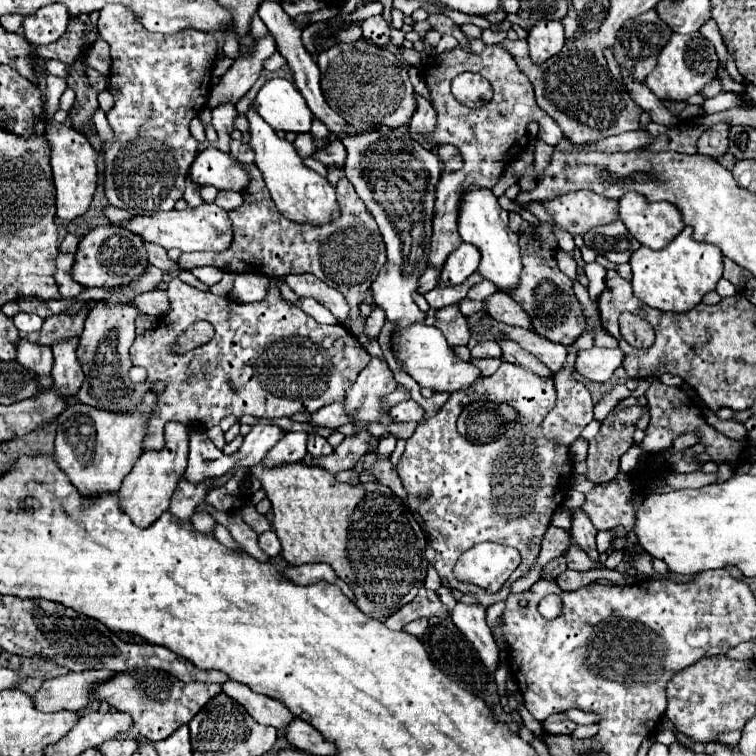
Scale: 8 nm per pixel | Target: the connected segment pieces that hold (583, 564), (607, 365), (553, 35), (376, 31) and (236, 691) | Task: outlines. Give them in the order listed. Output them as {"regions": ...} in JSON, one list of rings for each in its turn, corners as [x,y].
{"regions":[[[[571,544],[571,546],[569,546],[569,550],[565,552],[565,558],[567,558],[567,566],[569,566],[571,570],[585,572],[585,570],[591,570],[591,568],[603,568],[603,564],[591,562],[589,556],[587,556],[577,544]]],[[[589,348],[579,350],[575,360],[575,372],[585,376],[591,382],[607,382],[613,372],[623,364],[621,348]]],[[[541,20],[529,32],[529,56],[535,64],[543,64],[551,56],[559,54],[565,44],[563,26],[559,20]]],[[[371,16],[371,18],[363,20],[361,28],[363,28],[363,38],[365,40],[371,40],[377,46],[389,44],[391,28],[389,28],[389,22],[383,16]]],[[[239,682],[223,684],[223,692],[227,696],[231,696],[233,700],[237,700],[239,704],[243,704],[245,710],[249,710],[249,714],[259,724],[273,726],[279,734],[287,732],[287,726],[293,720],[293,712],[283,702],[267,698],[263,694],[257,694],[251,688],[247,688],[245,684],[239,684]]]]}

